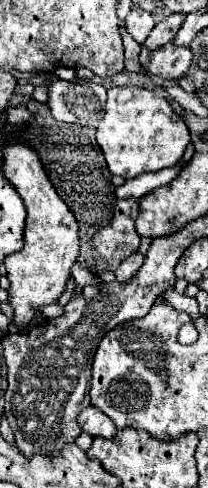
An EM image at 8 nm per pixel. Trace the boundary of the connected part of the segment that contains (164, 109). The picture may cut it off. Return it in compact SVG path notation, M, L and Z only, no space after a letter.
M133 85L107 89L107 107L103 121L97 127L97 143L101 145L107 167L113 175L133 179L141 173L171 167L183 157L189 141L191 135L187 123L175 113L165 97Z

